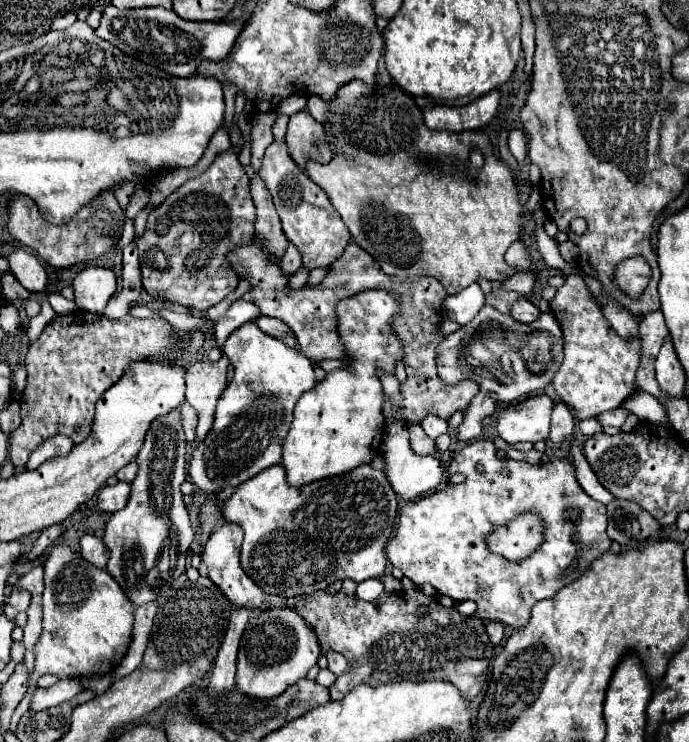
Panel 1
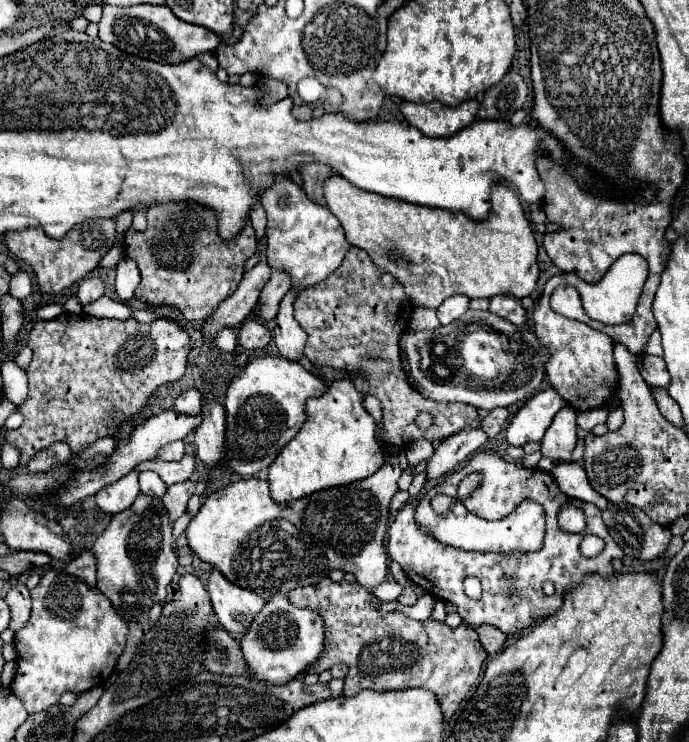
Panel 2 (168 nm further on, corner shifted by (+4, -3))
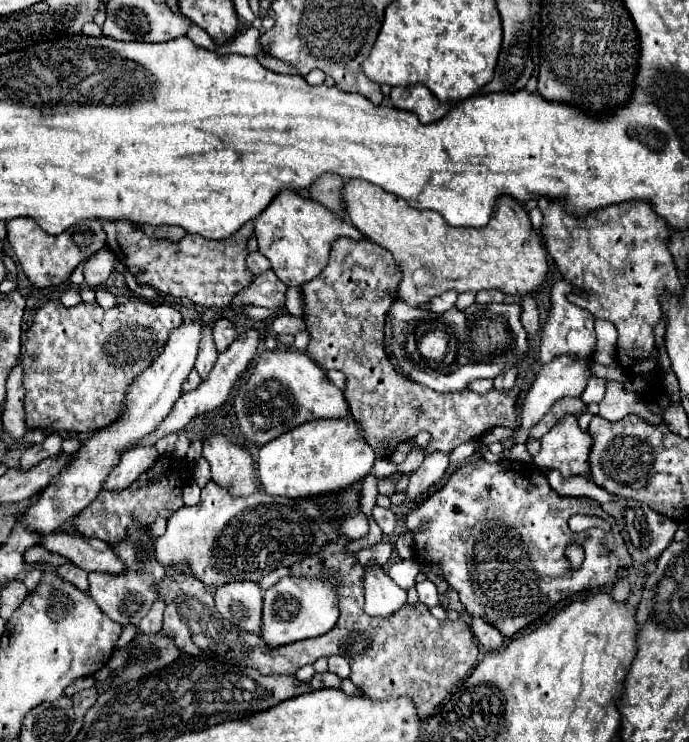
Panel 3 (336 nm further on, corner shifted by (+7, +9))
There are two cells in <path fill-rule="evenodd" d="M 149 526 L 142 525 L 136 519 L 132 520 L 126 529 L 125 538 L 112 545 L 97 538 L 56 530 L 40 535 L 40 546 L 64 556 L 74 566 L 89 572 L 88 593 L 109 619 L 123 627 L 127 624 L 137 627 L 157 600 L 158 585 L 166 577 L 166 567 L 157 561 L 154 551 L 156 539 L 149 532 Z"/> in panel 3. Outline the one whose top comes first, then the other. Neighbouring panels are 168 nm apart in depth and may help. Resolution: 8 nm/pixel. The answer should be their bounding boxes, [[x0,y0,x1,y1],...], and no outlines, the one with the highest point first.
[[88,519,165,626],[40,530,124,574]]

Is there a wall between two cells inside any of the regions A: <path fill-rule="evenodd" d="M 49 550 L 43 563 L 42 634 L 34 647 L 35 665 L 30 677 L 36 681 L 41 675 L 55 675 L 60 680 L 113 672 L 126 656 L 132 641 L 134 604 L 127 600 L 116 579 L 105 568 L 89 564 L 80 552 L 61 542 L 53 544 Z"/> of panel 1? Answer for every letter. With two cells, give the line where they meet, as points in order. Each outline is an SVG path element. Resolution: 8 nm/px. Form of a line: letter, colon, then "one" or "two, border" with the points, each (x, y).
A: one

